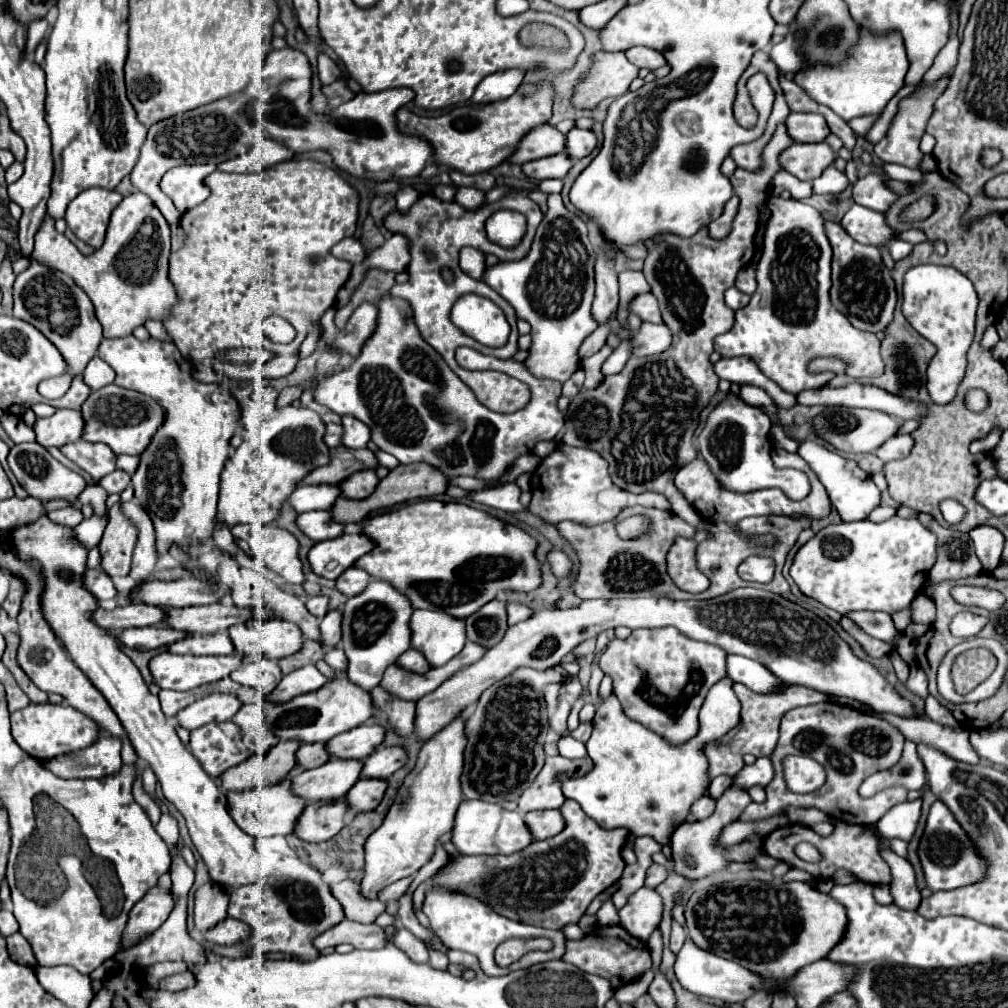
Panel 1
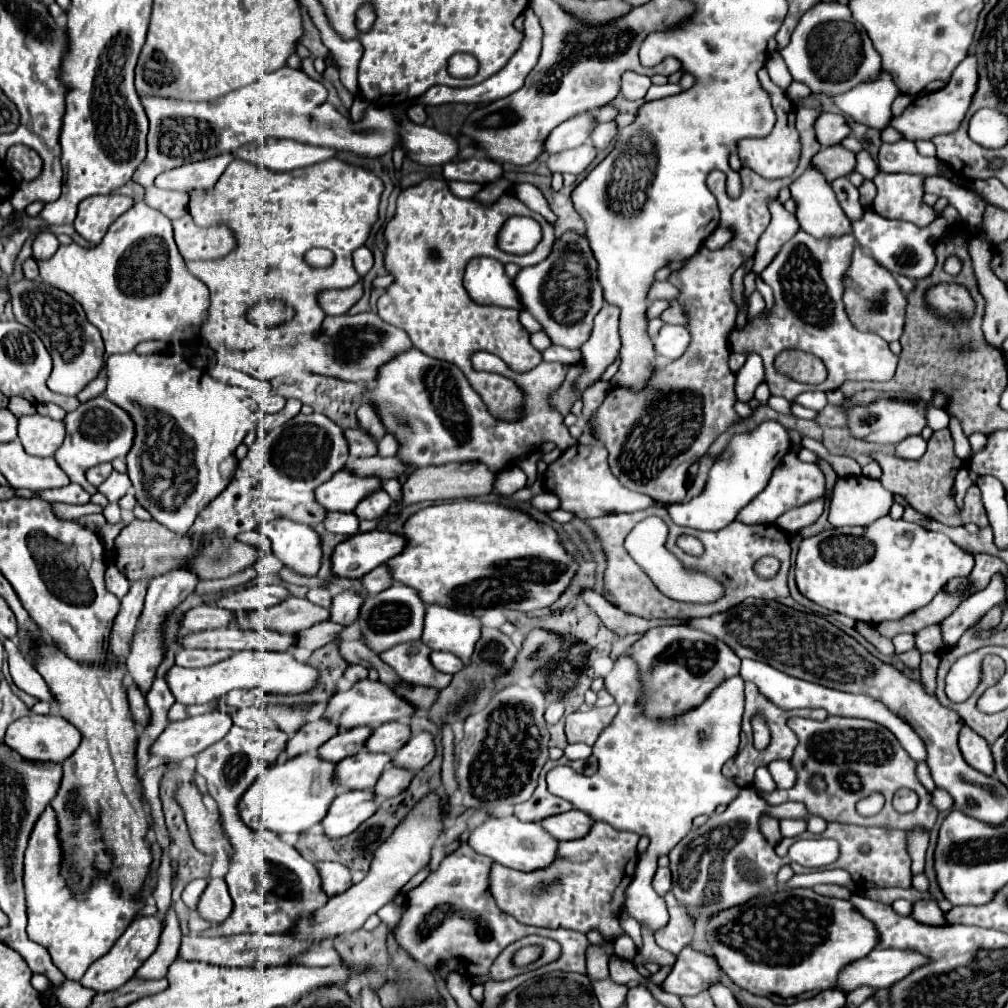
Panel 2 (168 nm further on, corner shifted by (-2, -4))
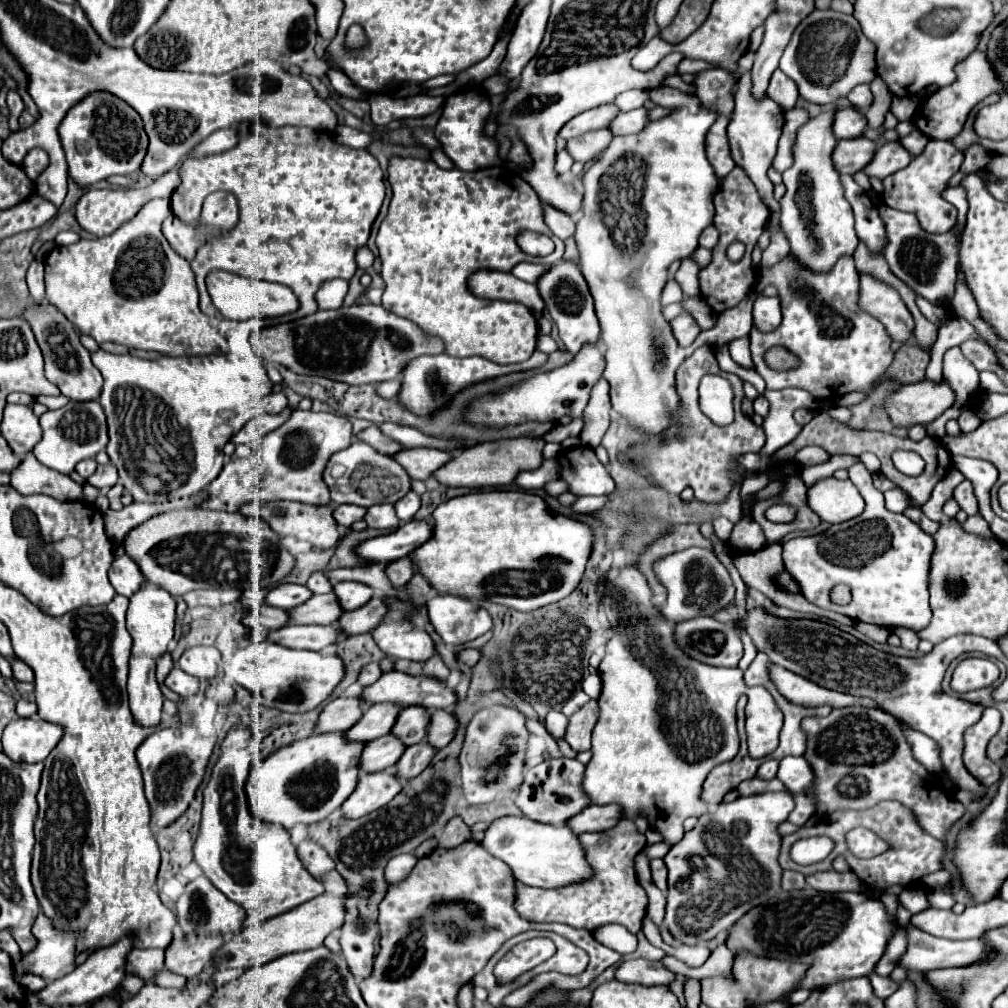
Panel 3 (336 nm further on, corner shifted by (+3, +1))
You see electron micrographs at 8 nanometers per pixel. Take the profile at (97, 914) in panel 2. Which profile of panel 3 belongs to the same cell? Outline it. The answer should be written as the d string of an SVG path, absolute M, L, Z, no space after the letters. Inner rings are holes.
M40 911L34 921L32 933L38 939L38 947L34 949L34 953L26 953L22 963L16 963L14 969L32 971L44 977L44 981L48 983L76 969L82 931L56 929L52 919Z

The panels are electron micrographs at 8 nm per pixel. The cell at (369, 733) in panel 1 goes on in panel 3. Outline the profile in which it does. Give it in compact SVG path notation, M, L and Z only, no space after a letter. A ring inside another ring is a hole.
M404 707L396 717L392 735L400 739L404 745L420 743L426 735L426 723L428 723L428 715L422 707Z

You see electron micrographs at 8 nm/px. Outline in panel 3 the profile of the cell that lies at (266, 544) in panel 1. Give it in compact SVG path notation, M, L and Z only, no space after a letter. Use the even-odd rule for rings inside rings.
M280 501L280 503L248 503L246 507L242 507L242 515L246 517L258 517L264 519L270 529L282 537L290 535L298 541L308 541L314 549L326 551L332 549L336 545L336 541L340 539L340 533L336 529L334 517L330 515L330 505L326 507L310 507L310 505L302 505L302 503L294 503L294 501Z

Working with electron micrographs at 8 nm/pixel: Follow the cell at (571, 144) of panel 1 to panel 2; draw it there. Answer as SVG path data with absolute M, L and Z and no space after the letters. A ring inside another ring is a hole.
M605 122L605 124L595 126L595 130L591 132L591 142L595 144L595 148L603 150L611 144L615 136L617 136L617 122Z

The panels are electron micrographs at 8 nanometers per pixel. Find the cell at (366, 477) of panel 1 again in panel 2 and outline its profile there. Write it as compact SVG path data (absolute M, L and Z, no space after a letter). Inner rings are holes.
M379 490L373 496L367 496L365 500L361 500L359 506L355 508L355 514L361 520L377 520L389 512L391 504L393 504L393 500L389 498L389 494L385 490Z

